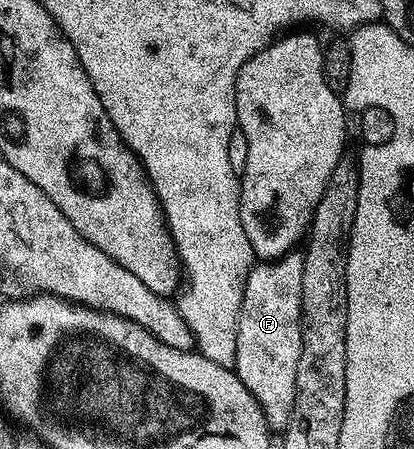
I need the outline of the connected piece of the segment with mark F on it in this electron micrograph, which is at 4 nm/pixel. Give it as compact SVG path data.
M290 252L276 260L265 260L254 265L247 276L243 304L239 308L237 325L237 362L239 380L255 396L270 431L284 432L289 428L297 395L297 369L301 355L301 297L303 296L304 253Z

